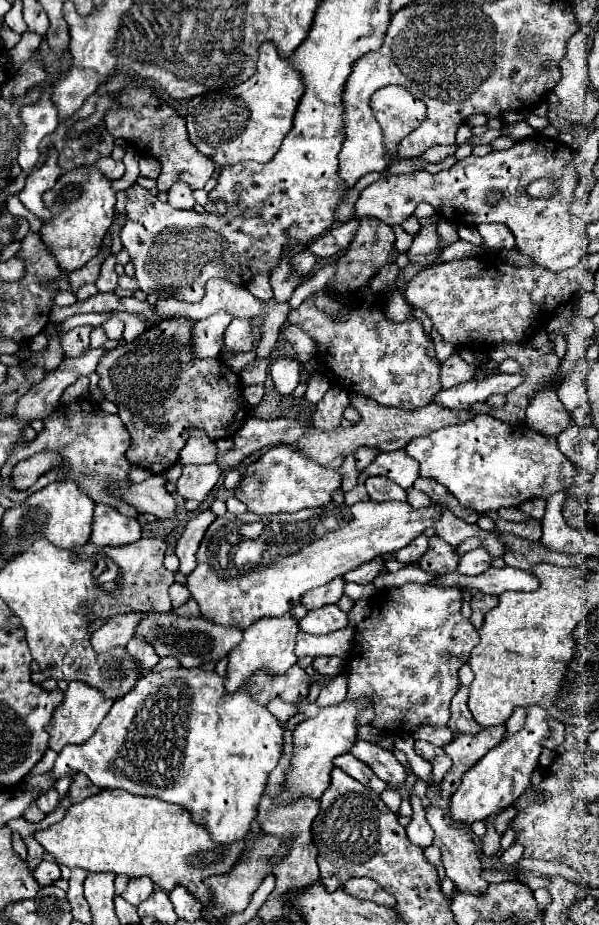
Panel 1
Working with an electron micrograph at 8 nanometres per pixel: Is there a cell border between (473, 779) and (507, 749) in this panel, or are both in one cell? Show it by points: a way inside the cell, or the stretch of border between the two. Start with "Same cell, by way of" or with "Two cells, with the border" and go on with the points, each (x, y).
Same cell, by way of (492, 764)

